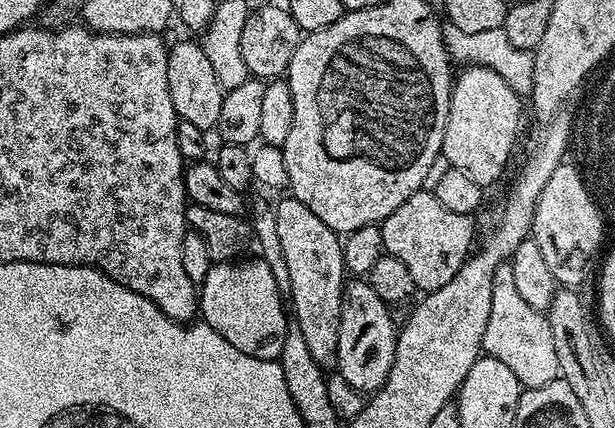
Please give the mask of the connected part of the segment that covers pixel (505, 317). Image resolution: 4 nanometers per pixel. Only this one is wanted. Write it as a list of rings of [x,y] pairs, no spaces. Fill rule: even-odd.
[[[505,263],[494,271],[494,296],[490,302],[490,319],[486,323],[482,343],[483,352],[506,363],[524,389],[537,389],[561,376],[548,318],[541,310],[530,307],[526,299],[522,299],[514,283],[514,267],[511,263]]]

